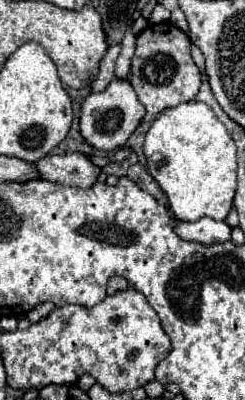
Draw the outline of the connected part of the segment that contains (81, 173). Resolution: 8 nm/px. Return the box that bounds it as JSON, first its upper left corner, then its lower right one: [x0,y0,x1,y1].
[35,153,101,187]

